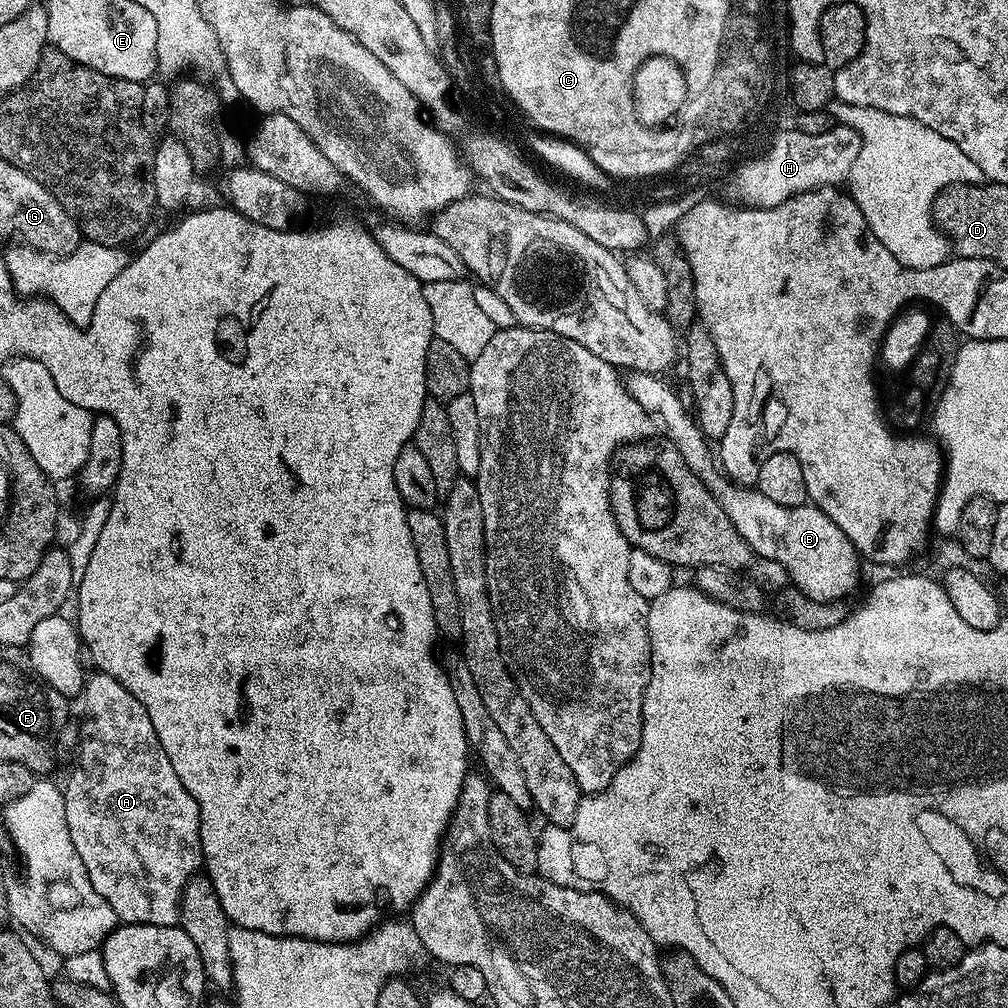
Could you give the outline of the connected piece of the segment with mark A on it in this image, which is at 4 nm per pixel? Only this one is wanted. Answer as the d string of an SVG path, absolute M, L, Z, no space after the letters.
M99 670L93 673L84 682L84 721L80 724L76 765L68 776L68 785L62 788L70 842L82 858L94 890L106 898L117 921L170 928L179 921L184 888L202 864L198 802L178 782L178 774L174 774L174 766L170 766L170 758L166 758L166 750L154 734L154 722L150 722L146 706L110 674Z

